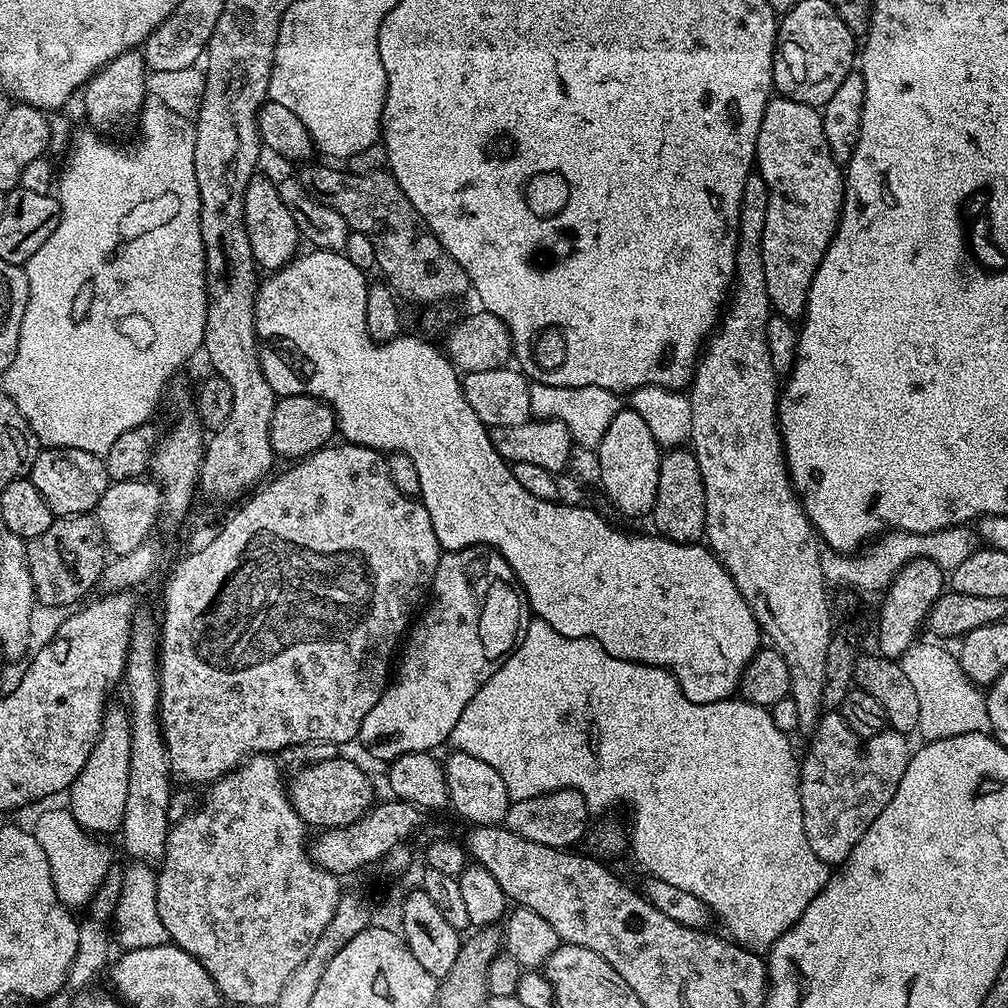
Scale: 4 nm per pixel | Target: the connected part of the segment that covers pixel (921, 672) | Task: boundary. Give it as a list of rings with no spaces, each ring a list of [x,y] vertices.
[[[918,640],[899,658],[906,678],[917,692],[919,726],[917,733],[923,741],[940,741],[942,738],[957,737],[959,734],[989,733],[992,716],[989,713],[985,693],[966,678],[959,657],[946,650],[934,640]]]

